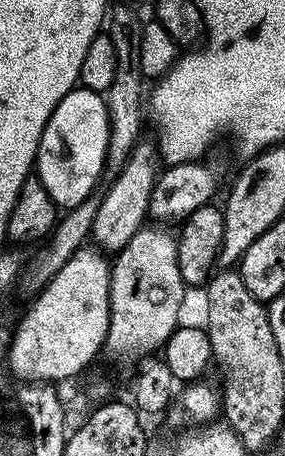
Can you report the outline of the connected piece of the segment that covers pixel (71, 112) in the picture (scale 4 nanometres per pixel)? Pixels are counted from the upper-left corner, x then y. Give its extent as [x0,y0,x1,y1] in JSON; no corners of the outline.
[36,88,110,208]

